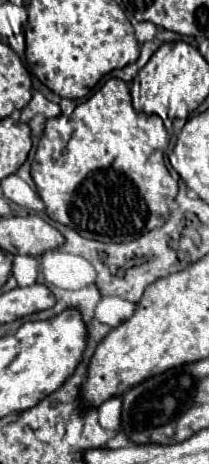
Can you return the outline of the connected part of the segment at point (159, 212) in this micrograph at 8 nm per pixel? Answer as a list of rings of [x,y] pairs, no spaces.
[[[110,77],[90,99],[80,103],[70,117],[58,115],[46,121],[44,135],[32,161],[32,179],[46,205],[50,219],[74,227],[86,239],[102,243],[122,243],[142,237],[146,231],[162,227],[170,213],[170,203],[178,193],[178,183],[164,165],[168,133],[158,115],[134,111],[130,89],[122,79]]]

